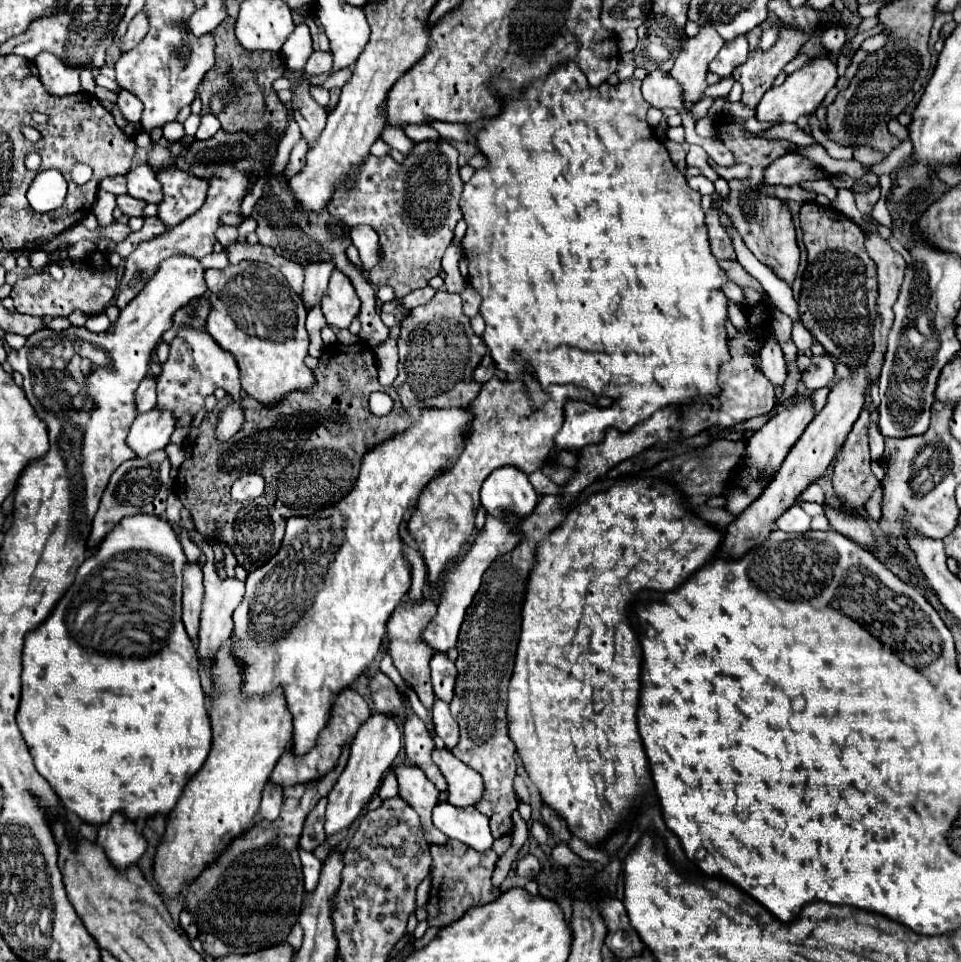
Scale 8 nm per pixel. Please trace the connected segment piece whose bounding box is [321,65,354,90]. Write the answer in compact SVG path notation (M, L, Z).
M354 65L334 73L321 87L331 90L333 88L341 89L350 79Z

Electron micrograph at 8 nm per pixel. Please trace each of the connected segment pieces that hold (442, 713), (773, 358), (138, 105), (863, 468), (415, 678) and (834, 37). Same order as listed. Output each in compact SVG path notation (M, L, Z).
M437 699L431 709L431 715L435 723L435 733L445 741L447 749L453 749L459 741L459 727L457 727L457 721L449 713L449 703Z
M771 331L771 335L767 337L769 343L765 343L763 351L761 351L761 371L763 375L775 385L775 387L783 387L785 379L787 379L787 367L785 367L785 359L783 359L783 351Z
M123 91L123 93L119 95L119 99L117 99L117 105L119 105L119 109L121 109L121 113L123 113L123 119L125 119L127 123L139 123L139 121L141 121L143 103L141 103L135 95L131 95L129 91Z
M863 409L859 419L855 421L853 429L851 429L851 435L847 437L847 441L843 443L841 451L837 453L837 459L835 459L835 473L833 473L833 487L835 487L835 493L839 495L839 499L843 501L845 509L849 511L861 511L865 501L871 497L871 493L879 487L879 481L877 477L871 473L871 459L869 459L869 445L867 445L867 429L869 429L869 411Z
M423 599L421 603L415 601L403 601L401 607L397 607L397 611L393 611L393 615L389 617L387 623L387 651L393 659L393 665L397 667L397 671L401 673L403 679L407 679L409 683L413 683L417 697L421 699L421 703L431 709L435 695L431 689L431 681L429 681L429 661L431 661L431 649L421 643L421 631L427 627L427 623L433 619L437 611L437 605L431 599Z
M834 27L823 32L820 40L830 51L840 54L840 49L846 42L846 34L841 27Z

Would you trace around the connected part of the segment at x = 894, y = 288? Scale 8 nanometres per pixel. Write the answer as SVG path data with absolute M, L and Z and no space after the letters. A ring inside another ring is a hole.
M867 233L865 235L865 249L869 253L869 257L875 261L877 265L877 279L879 279L879 297L877 297L877 319L875 319L875 327L873 327L873 351L869 353L869 359L865 363L867 371L869 371L869 379L875 381L877 375L881 373L881 365L883 365L883 355L885 355L885 349L887 349L887 333L893 325L893 303L897 301L897 295L899 295L899 287L901 287L901 281L903 281L903 273L905 273L905 259L901 257L901 253L897 253L881 235L877 233Z

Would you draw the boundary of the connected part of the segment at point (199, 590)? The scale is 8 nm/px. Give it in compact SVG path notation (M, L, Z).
M197 561L183 567L183 623L191 639L199 633L199 615L203 603L203 571Z

